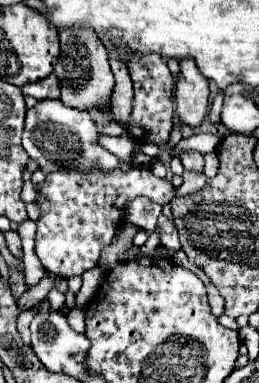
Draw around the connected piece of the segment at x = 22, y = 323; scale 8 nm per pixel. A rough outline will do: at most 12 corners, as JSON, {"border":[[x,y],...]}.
{"border":[[33,310],[21,312],[17,318],[17,330],[27,346],[29,340],[29,322]]}

